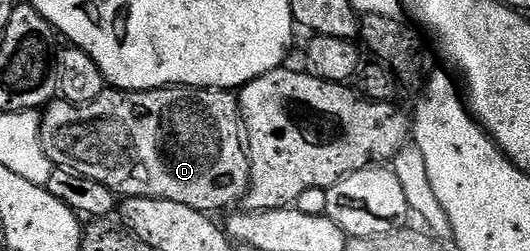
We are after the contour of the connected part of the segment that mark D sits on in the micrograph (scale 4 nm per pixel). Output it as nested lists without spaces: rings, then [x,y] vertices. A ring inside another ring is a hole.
[[[171,88],[169,90],[155,90],[153,92],[123,92],[121,90],[107,90],[100,98],[90,104],[69,104],[67,100],[55,98],[46,105],[41,113],[42,145],[46,147],[48,158],[55,169],[63,172],[74,172],[89,180],[100,182],[112,190],[118,198],[148,198],[149,200],[167,200],[188,206],[197,212],[217,214],[221,208],[234,204],[238,199],[247,195],[250,186],[250,153],[244,139],[244,125],[242,109],[238,106],[238,97],[230,90],[187,90],[185,88]],[[66,135],[70,140],[58,140]]]

